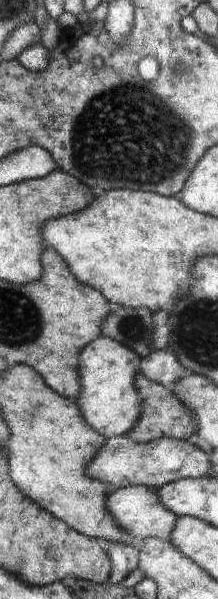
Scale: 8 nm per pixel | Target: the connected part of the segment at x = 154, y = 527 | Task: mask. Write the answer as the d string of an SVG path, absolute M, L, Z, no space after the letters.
M129 486L109 493L106 506L116 522L128 533L128 537L133 537L133 542L152 537L158 537L163 541L169 540L177 525L179 515L162 504L156 491L157 489L145 486Z

